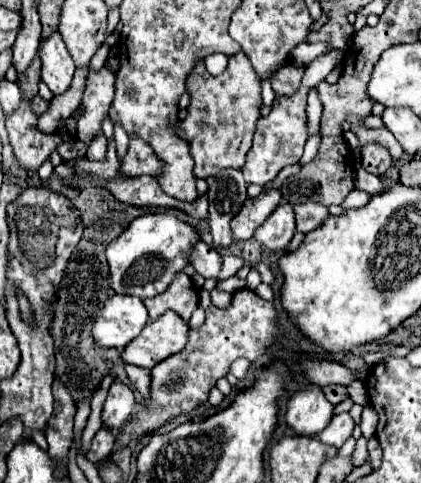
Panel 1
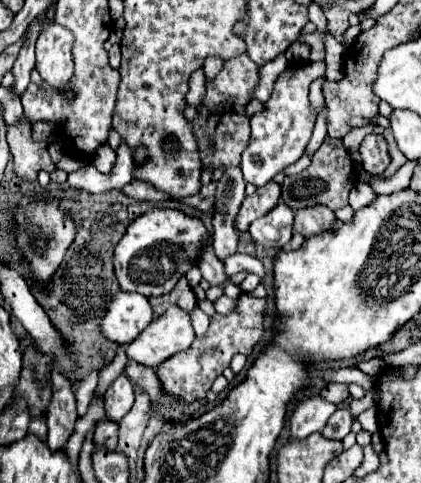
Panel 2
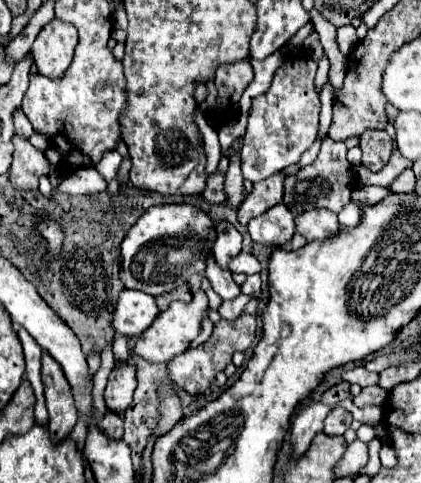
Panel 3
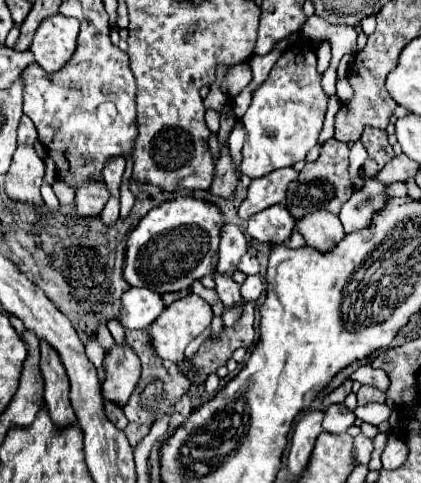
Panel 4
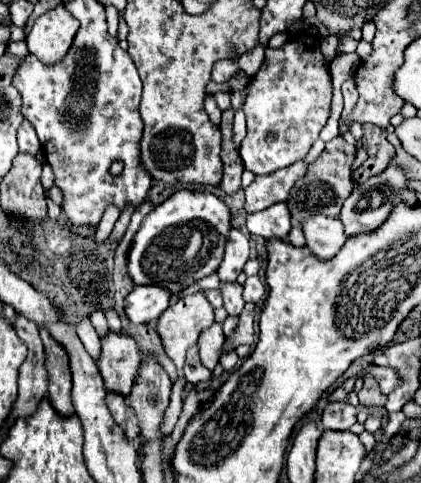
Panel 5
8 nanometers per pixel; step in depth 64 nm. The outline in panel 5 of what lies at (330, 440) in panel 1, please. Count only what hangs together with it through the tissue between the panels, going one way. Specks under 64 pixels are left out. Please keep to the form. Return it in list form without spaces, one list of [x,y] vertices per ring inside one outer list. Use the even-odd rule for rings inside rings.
[[[332,402],[324,408],[322,426],[324,430],[348,430],[356,422],[356,408],[348,402]]]

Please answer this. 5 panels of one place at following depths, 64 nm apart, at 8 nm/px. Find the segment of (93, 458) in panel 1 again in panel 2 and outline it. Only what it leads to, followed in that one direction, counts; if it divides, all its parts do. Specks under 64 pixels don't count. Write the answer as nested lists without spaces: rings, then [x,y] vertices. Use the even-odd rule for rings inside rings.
[[[102,420],[100,424],[96,424],[94,442],[100,442],[100,448],[108,448],[108,452],[114,450],[118,442],[118,424],[110,420]]]

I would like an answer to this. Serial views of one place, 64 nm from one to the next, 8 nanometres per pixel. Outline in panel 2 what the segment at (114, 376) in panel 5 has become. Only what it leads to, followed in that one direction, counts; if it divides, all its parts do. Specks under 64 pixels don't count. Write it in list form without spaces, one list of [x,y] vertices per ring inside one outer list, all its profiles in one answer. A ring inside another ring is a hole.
[[[122,374],[118,376],[104,394],[106,418],[112,422],[120,422],[134,404],[134,384]]]

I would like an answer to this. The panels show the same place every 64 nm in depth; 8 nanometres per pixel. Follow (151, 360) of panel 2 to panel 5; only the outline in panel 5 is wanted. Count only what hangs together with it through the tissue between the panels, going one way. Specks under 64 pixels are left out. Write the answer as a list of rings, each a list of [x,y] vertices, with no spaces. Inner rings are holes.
[[[196,292],[196,294],[190,294],[190,296],[184,296],[180,298],[176,304],[170,304],[164,314],[158,318],[158,324],[156,324],[156,332],[162,340],[162,346],[164,346],[164,352],[168,354],[168,358],[176,364],[178,372],[184,376],[184,354],[188,350],[188,346],[196,344],[198,342],[198,336],[202,334],[202,330],[206,330],[210,324],[214,322],[214,308],[212,304],[204,298],[202,292]]]

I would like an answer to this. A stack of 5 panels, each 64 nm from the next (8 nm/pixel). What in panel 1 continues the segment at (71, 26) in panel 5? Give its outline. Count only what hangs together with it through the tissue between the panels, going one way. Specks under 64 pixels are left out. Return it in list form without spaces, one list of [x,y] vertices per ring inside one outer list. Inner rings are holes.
[[[54,32],[48,40],[42,40],[40,58],[42,58],[42,82],[50,88],[54,96],[64,94],[72,82],[76,66],[58,32]]]

